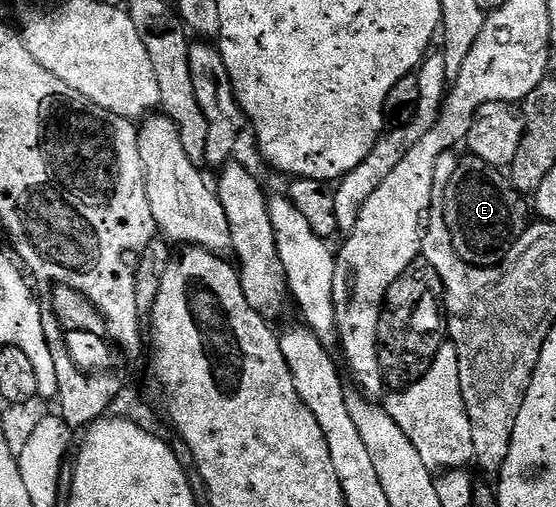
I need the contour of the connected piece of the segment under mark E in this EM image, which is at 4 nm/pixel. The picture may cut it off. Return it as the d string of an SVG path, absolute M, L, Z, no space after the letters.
M471 154L459 158L456 173L452 173L452 181L448 181L442 200L444 221L456 253L468 265L483 269L497 268L505 264L502 263L505 259L507 262L532 215L527 196L516 190L499 168Z

